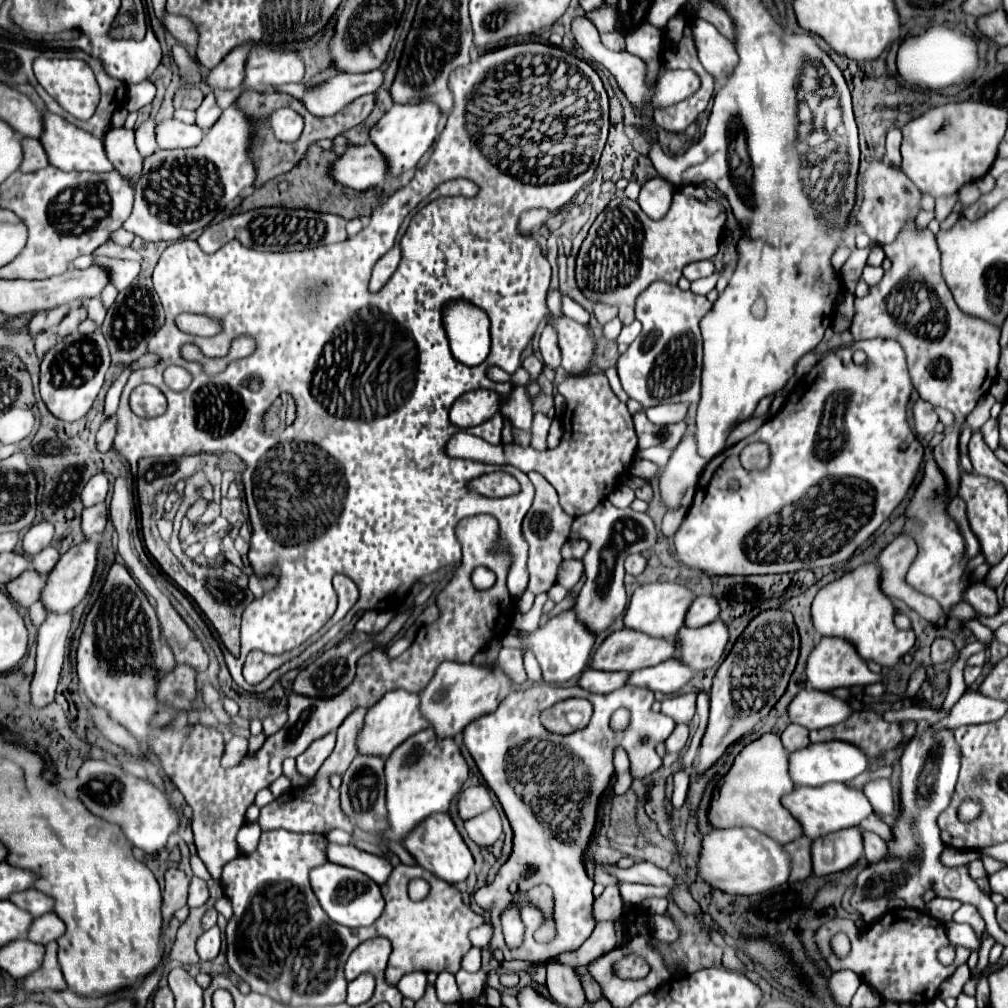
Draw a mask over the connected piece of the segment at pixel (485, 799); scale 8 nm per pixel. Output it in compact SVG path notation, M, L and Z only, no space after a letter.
M471 786L459 794L459 814L463 820L475 818L489 808L493 808L493 800L485 786Z

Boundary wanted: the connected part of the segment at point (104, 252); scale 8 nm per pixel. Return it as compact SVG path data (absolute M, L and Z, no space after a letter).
M107 242L95 250L95 256L109 256L109 258L131 258L133 250L127 246L119 246L115 242Z

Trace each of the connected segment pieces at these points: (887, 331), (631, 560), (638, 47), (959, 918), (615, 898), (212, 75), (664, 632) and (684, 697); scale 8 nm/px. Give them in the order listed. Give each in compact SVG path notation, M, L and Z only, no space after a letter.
M909 222L893 244L883 246L883 252L893 266L885 272L883 280L871 288L869 296L855 300L857 314L849 332L853 340L897 340L905 350L909 376L919 396L933 406L947 408L955 416L953 426L947 426L943 432L945 438L933 448L933 456L955 494L961 474L957 448L961 426L977 400L987 394L997 380L1001 328L959 310L941 276L941 252L935 234L929 230L917 232L913 222Z
M629 554L625 558L625 570L627 570L627 574L637 576L637 574L641 574L645 570L645 566L647 566L647 560L645 560L643 554Z
M641 22L639 26L627 32L627 50L637 54L647 64L647 86L657 84L659 68L661 68L661 40L663 32L649 22Z
M963 904L955 914L953 914L953 920L955 922L965 922L965 924L971 924L973 930L977 932L977 936L981 936L985 932L985 922L979 914L977 908L973 908L971 904Z
M611 884L599 898L595 898L593 918L595 922L617 920L621 914L623 914L623 900L619 894L619 884Z
M247 42L245 46L233 48L221 60L221 64L217 64L209 72L207 84L211 88L237 88L245 78L245 64L247 64L247 56L249 56L251 48L253 48L253 42Z
M645 584L635 590L631 596L631 602L627 606L627 612L623 616L623 622L631 630L641 630L649 636L661 636L671 638L675 632L679 632L685 626L685 612L689 610L689 604L693 602L693 592L683 584Z
M679 694L663 700L661 712L675 718L677 722L687 722L695 714L695 694Z

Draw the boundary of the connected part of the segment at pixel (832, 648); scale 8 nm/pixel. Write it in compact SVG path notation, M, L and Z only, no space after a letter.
M821 638L821 642L813 648L807 658L807 680L815 690L833 690L839 686L867 686L883 680L883 672L871 672L861 656L857 656L855 648L845 640Z

